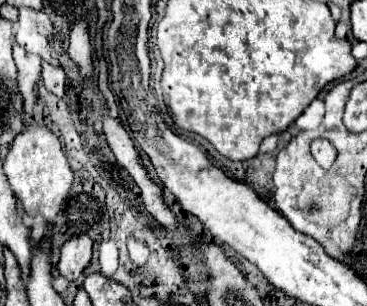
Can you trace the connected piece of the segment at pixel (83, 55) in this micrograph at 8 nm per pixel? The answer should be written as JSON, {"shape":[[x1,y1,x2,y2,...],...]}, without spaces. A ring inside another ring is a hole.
{"shape":[[81,22,71,32,71,44,69,44,69,56,79,64,81,76,87,80,93,74,93,62,91,62,91,42,87,26]]}

